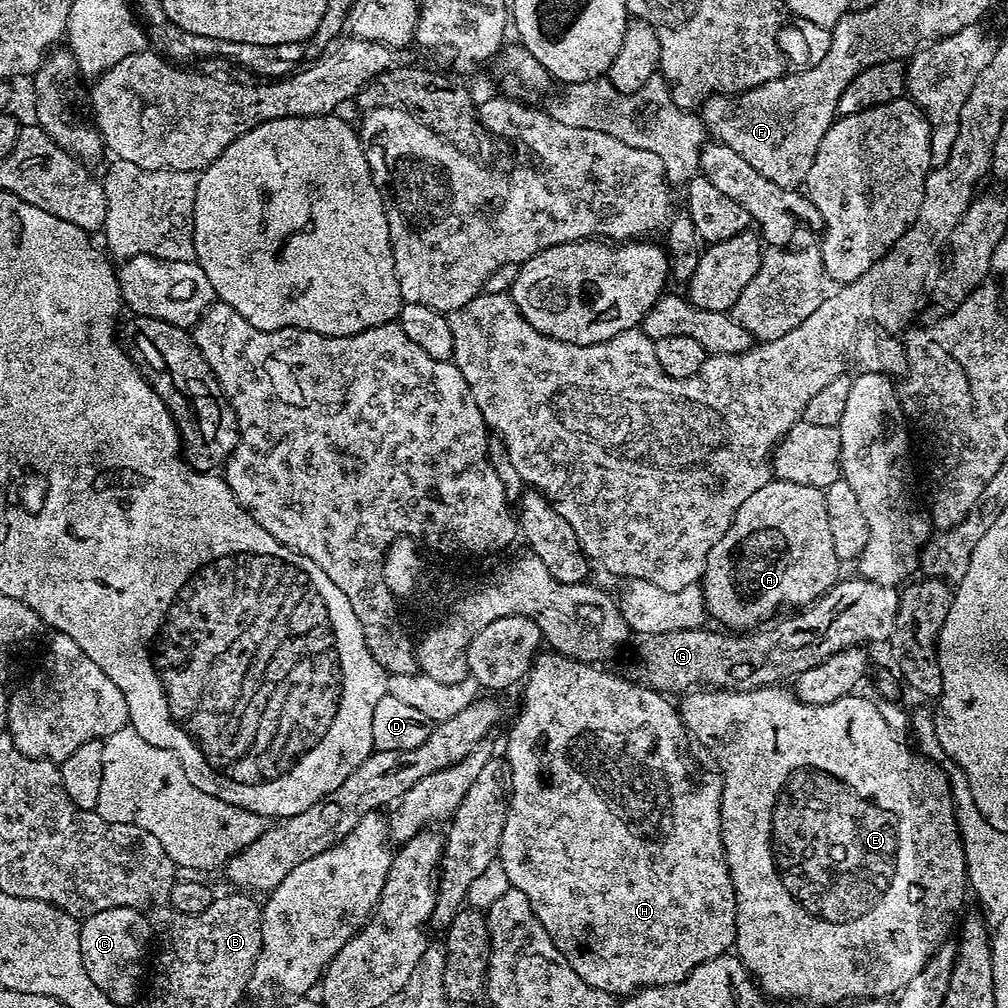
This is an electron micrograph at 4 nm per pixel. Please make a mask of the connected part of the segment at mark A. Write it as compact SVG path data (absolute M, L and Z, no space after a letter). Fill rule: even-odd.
M773 478L738 506L732 515L730 530L714 542L702 575L705 610L711 619L721 624L717 624L721 629L744 634L759 629L763 620L771 621L771 616L787 604L807 606L819 599L837 582L840 568L842 562L838 554L834 554L834 537L830 535L830 522L826 519L824 489Z

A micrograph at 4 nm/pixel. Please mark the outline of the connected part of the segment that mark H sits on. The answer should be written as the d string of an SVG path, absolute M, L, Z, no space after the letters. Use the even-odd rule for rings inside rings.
M544 650L532 661L532 669L529 670L526 677L524 688L524 709L520 712L520 717L512 724L512 729L508 732L508 758L506 757L506 768L510 773L510 795L508 797L508 817L505 820L505 829L502 830L501 846L498 857L498 863L502 870L506 870L506 878L511 887L522 891L533 904L534 914L545 927L546 933L553 939L558 950L562 952L563 957L574 966L578 978L586 982L591 988L597 988L607 992L613 998L623 998L630 996L634 992L639 992L641 988L653 988L654 986L666 986L667 984L677 984L687 978L692 971L702 962L710 958L718 958L725 955L735 945L736 942L736 891L732 875L728 869L728 859L724 853L724 843L722 842L722 822L720 821L720 803L722 802L723 779L719 775L708 776L705 780L699 780L692 773L690 765L684 761L684 756L680 753L680 744L676 739L682 733L682 721L680 713L675 703L671 704L667 695L654 691L652 688L645 688L642 684L633 680L623 680L620 676L615 676L612 672L607 672L607 667L597 666L592 662L582 660L571 660L568 656L563 656L561 652Z

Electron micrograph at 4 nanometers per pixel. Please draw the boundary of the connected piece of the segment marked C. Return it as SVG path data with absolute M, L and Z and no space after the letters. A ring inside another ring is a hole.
M138 908L98 910L98 914L83 917L80 926L82 966L90 974L90 982L117 1006L132 1004L140 996L140 983L145 983L144 959L149 959L153 943L152 928L147 915Z

